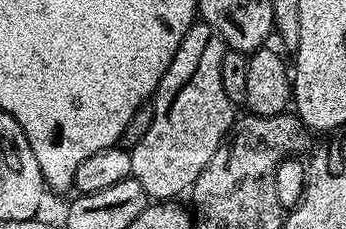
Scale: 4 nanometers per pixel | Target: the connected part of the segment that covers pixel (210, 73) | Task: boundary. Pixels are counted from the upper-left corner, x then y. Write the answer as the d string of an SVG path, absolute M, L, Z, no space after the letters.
M193 23L190 31L182 39L166 75L162 75L160 86L150 101L152 122L140 137L136 146L131 146L132 177L152 199L176 199L180 192L191 190L192 185L202 175L207 164L214 159L214 151L224 141L224 136L232 130L234 106L222 87L222 59L226 52L224 40L203 23Z

